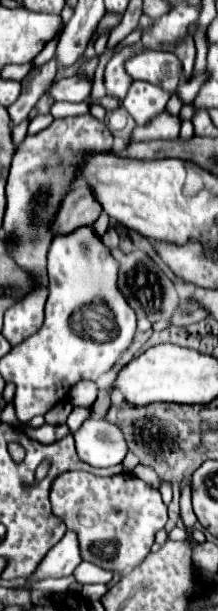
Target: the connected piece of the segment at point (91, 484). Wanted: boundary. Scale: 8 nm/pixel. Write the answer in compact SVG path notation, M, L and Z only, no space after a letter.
M65 472L51 486L53 514L77 534L81 558L115 574L137 568L151 552L155 532L167 522L167 506L161 494L137 476L117 474L99 478L89 472Z

